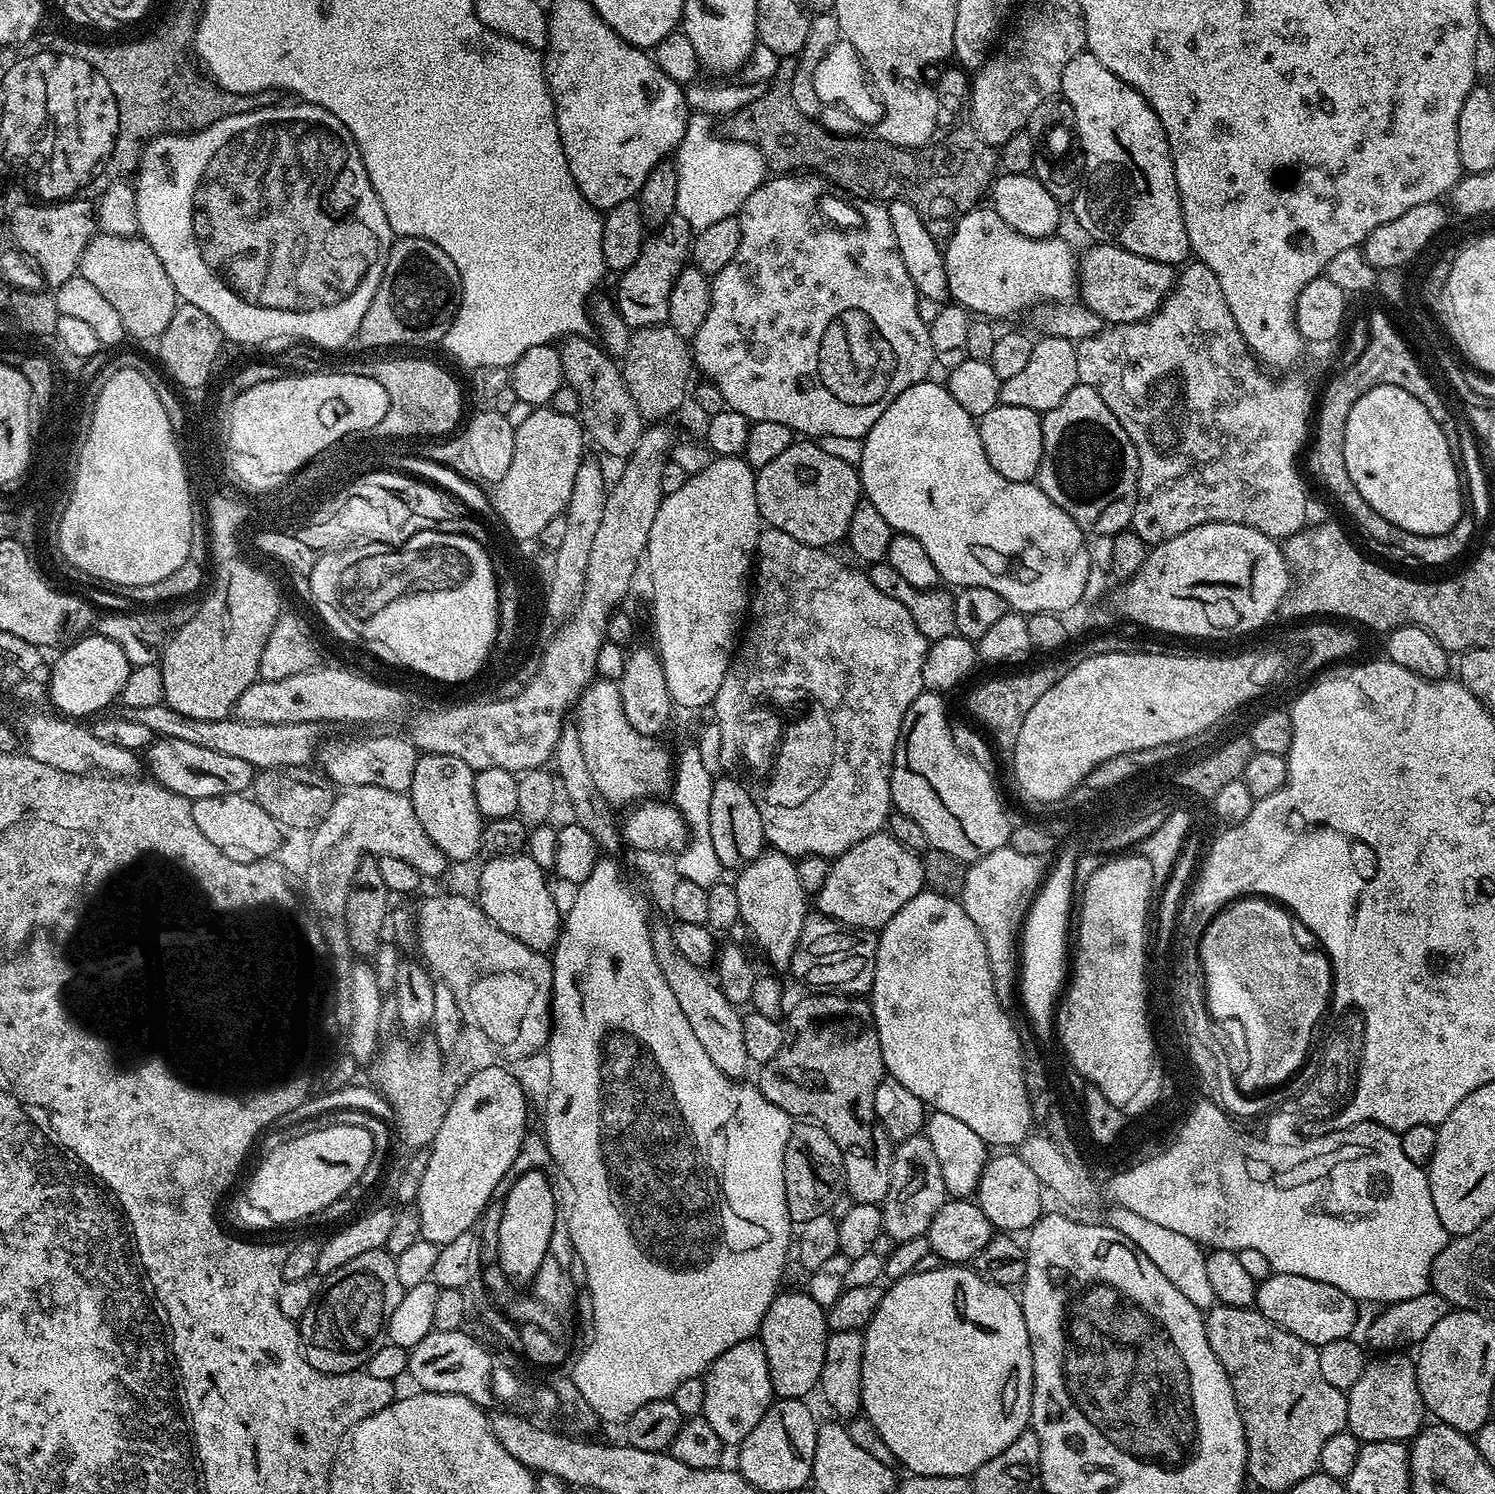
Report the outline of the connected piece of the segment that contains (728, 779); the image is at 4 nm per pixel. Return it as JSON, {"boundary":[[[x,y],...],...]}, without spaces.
{"boundary":[[[724,775],[713,779],[710,790],[710,852],[718,858],[721,869],[739,870],[765,851],[764,823],[759,817],[753,793],[731,775]]]}

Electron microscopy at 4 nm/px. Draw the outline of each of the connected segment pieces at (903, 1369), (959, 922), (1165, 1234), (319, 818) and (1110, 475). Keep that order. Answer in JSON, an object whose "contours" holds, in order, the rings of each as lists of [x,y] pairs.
{"contours":[[[[936,1266],[929,1272],[917,1270],[906,1278],[895,1281],[885,1291],[874,1318],[864,1329],[864,1353],[862,1354],[862,1390],[860,1407],[863,1415],[882,1434],[882,1442],[890,1446],[890,1452],[898,1465],[908,1468],[913,1476],[967,1476],[978,1470],[994,1454],[1002,1454],[1006,1446],[1014,1442],[1029,1427],[1032,1419],[1032,1351],[1026,1330],[1026,1318],[1020,1309],[1020,1301],[1009,1289],[982,1278],[968,1266]]],[[[920,892],[878,932],[878,954],[870,993],[887,1075],[929,1109],[966,1122],[985,1144],[1018,1146],[1033,1131],[1032,1107],[1024,1081],[1023,1051],[1017,1025],[1000,1003],[990,974],[986,942],[959,899]]],[[[1112,1206],[1106,1223],[1109,1228],[1118,1230],[1118,1234],[1130,1238],[1130,1242],[1134,1242],[1138,1250],[1142,1250],[1142,1254],[1146,1254],[1146,1258],[1150,1258],[1150,1262],[1154,1262],[1154,1266],[1158,1266],[1158,1270],[1162,1270],[1162,1274],[1166,1274],[1170,1282],[1174,1282],[1174,1287],[1182,1290],[1182,1295],[1194,1302],[1196,1308],[1207,1310],[1217,1303],[1214,1289],[1210,1286],[1210,1278],[1206,1274],[1205,1249],[1186,1238],[1186,1234],[1177,1234],[1167,1226],[1157,1226],[1155,1222],[1134,1214],[1134,1210],[1119,1206]]],[[[276,767],[261,769],[253,777],[252,796],[285,829],[313,831],[326,818],[336,797],[332,782],[313,767]]],[[[1076,384],[1058,406],[1043,413],[1042,458],[1035,479],[1054,502],[1086,534],[1111,538],[1132,523],[1138,494],[1138,450],[1098,390]]]]}

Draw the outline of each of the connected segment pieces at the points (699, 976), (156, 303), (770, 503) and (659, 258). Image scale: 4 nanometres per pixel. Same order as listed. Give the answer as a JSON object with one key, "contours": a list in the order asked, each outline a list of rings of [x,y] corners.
{"contours":[[[[667,923],[652,924],[652,949],[662,970],[662,978],[666,978],[666,986],[670,986],[674,998],[678,998],[678,1006],[682,1006],[682,1014],[686,1014],[686,1022],[690,1022],[690,1027],[694,1029],[698,1043],[702,1045],[702,1050],[706,1050],[710,1062],[714,1062],[714,1066],[718,1066],[722,1074],[733,1078],[743,1077],[740,1075],[750,1068],[750,1061],[746,1054],[746,1041],[742,1039],[744,1016],[741,1009],[728,1001],[724,989],[713,977],[711,980],[704,973],[707,971],[701,965],[690,962],[690,958],[686,958],[686,954],[678,950],[672,929]]],[[[97,234],[86,246],[80,259],[78,274],[91,282],[103,296],[108,299],[110,306],[118,310],[122,317],[122,326],[129,337],[136,340],[155,341],[170,324],[170,318],[176,313],[178,297],[174,290],[174,282],[170,282],[170,274],[166,274],[166,266],[158,262],[158,254],[146,241],[136,236],[105,236]]],[[[793,442],[779,458],[774,458],[774,462],[756,472],[756,497],[760,519],[767,527],[782,530],[806,546],[827,549],[832,546],[828,544],[836,544],[839,540],[841,543],[848,535],[850,518],[854,518],[854,510],[862,499],[860,473],[857,465],[834,458],[834,454],[826,454],[819,443]]],[[[674,214],[645,239],[637,261],[629,269],[619,273],[614,307],[630,329],[654,328],[667,321],[670,294],[680,272],[689,263],[693,239],[694,230],[690,222]]]]}

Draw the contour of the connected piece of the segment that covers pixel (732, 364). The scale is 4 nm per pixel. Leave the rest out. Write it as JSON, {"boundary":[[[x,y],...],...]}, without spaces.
{"boundary":[[[776,174],[746,198],[738,213],[742,242],[738,242],[738,252],[734,258],[730,258],[730,262],[726,262],[726,266],[711,277],[709,312],[701,328],[691,338],[690,347],[695,367],[704,375],[701,377],[716,384],[718,390],[722,390],[725,405],[741,412],[749,422],[782,422],[782,426],[790,426],[793,433],[800,435],[801,432],[804,438],[833,436],[863,441],[874,422],[882,418],[898,394],[929,379],[931,372],[928,371],[934,368],[930,334],[925,317],[920,317],[921,297],[914,290],[914,282],[910,282],[910,274],[906,274],[902,254],[898,254],[898,242],[894,242],[894,226],[887,207],[880,202],[865,203],[862,226],[851,230],[833,227],[820,212],[820,184],[821,177],[815,174]]]}

